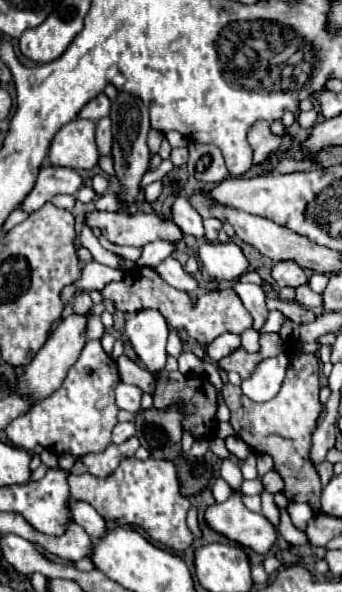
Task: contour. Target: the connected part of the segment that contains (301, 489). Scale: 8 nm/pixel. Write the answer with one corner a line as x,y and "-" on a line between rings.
288,346
288,352
290,352
290,366
288,366
288,372
286,372
284,384
282,384
282,394
276,394
276,398
272,398
272,402
264,402
264,404
252,402
240,392
238,386
232,386
232,384
224,384
224,400
226,400
226,404
228,404
228,408
232,412
230,424
234,426
238,438
242,438
256,454
270,454
272,456
274,470
282,476
282,480
286,484
286,488
284,488
286,498
290,502
306,502
306,504
312,506
314,514
322,514
322,510
320,510
320,476
316,480
318,472
316,472
316,466
310,460
312,432
316,428
316,422
318,422
318,416
320,416
320,410
322,410
322,404
318,400
318,390
320,390
318,364
320,362
318,362
318,358
314,354
298,354
298,356
294,356
290,346

